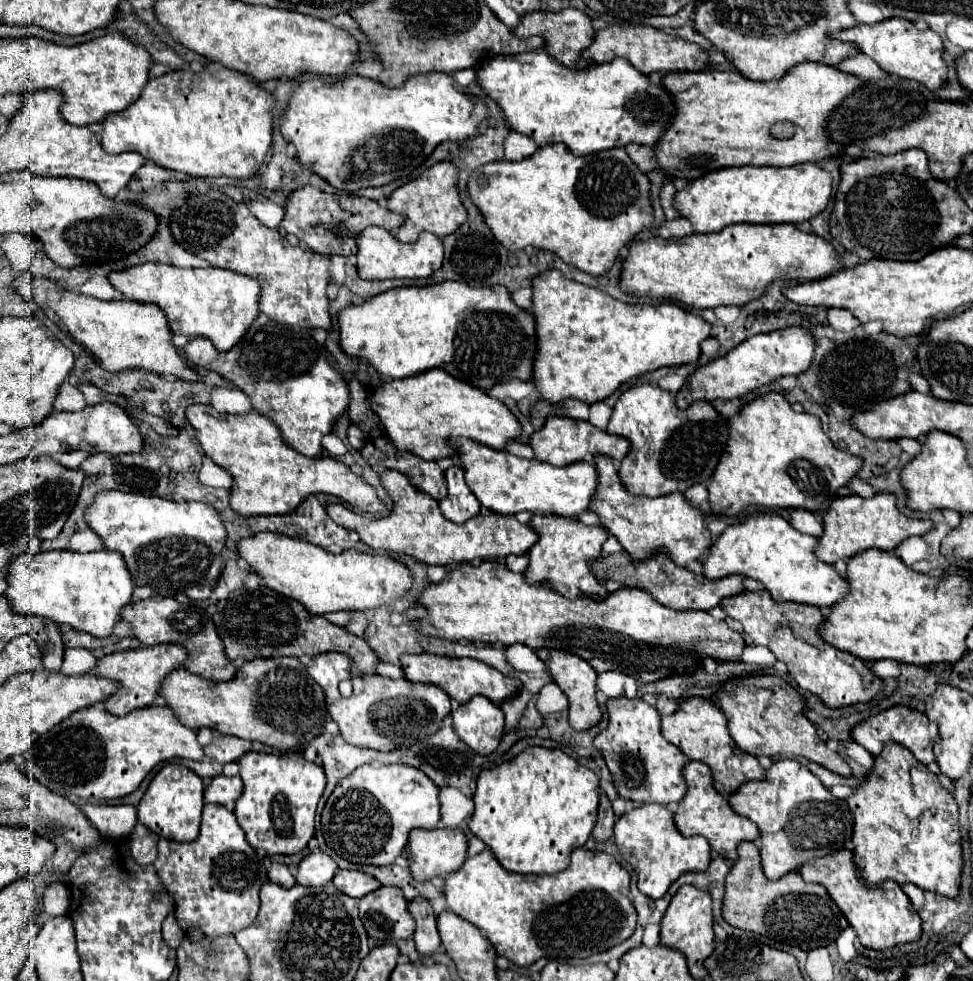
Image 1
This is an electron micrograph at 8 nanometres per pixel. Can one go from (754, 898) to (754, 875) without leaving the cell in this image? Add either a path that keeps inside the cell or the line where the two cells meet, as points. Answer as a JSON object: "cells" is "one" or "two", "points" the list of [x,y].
{"cells":"one","points":[[755,887]]}

